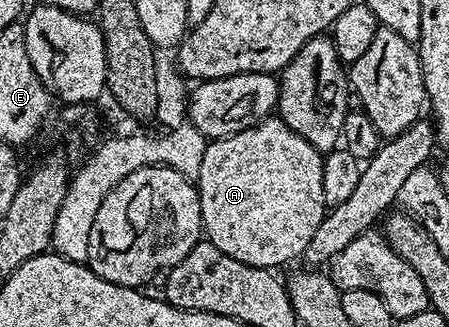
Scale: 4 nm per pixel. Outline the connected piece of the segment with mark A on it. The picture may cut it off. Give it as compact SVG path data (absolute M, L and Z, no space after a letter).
M278 117L266 118L225 139L211 140L202 156L200 175L194 180L200 193L200 222L207 242L222 249L224 255L255 267L280 269L276 267L291 259L299 260L326 214L322 197L323 164L322 152L298 137Z

